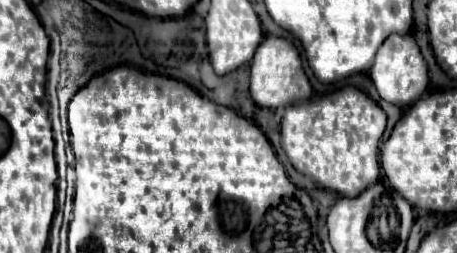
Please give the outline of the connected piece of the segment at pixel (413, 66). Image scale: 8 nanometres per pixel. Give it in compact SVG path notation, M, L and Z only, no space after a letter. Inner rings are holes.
M391 34L379 46L375 64L371 68L371 80L383 100L397 104L401 108L407 108L421 98L421 94L425 92L425 88L429 84L429 76L427 76L427 64L411 34Z

